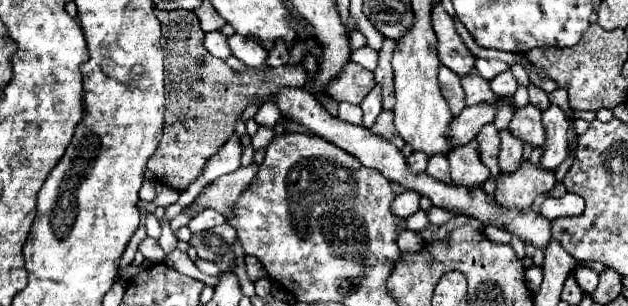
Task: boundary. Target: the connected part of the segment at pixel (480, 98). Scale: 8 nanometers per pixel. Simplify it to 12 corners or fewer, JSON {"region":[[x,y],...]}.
{"region":[[475,70],[461,78],[467,106],[497,100]]}

